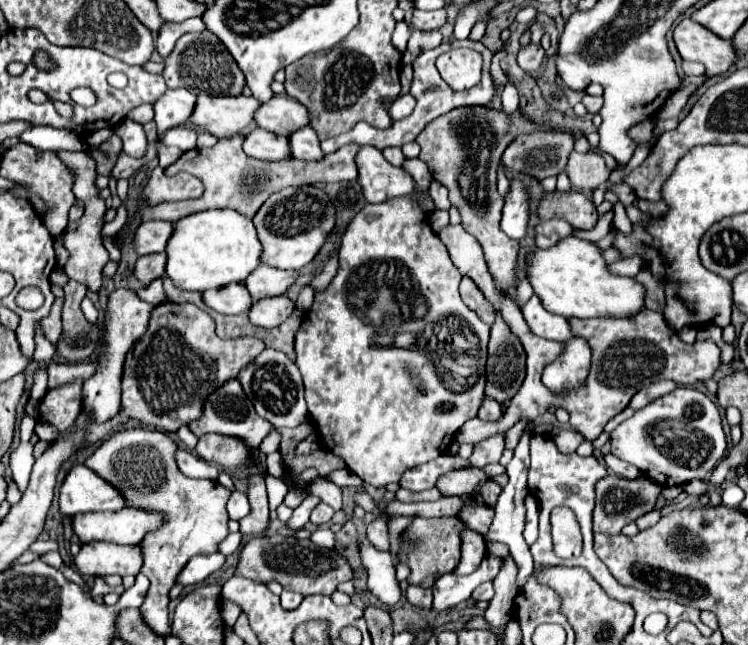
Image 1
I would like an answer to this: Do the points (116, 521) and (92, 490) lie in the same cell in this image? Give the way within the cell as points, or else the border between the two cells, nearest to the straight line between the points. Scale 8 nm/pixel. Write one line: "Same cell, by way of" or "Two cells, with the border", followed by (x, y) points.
Two cells, with the border (70, 517), (76, 516), (77, 514), (84, 514), (96, 511), (117, 511), (121, 510), (121, 508), (126, 507)

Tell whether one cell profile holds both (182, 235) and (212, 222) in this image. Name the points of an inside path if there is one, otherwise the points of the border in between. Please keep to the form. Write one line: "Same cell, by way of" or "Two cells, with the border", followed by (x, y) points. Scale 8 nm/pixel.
Same cell, by way of (197, 232)

